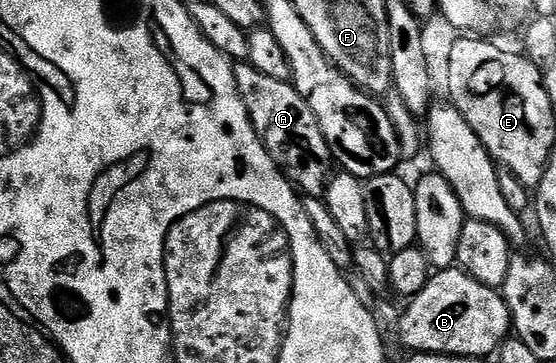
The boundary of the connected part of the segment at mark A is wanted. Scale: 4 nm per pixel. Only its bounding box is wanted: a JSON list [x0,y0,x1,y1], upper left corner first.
[233,64,335,197]

